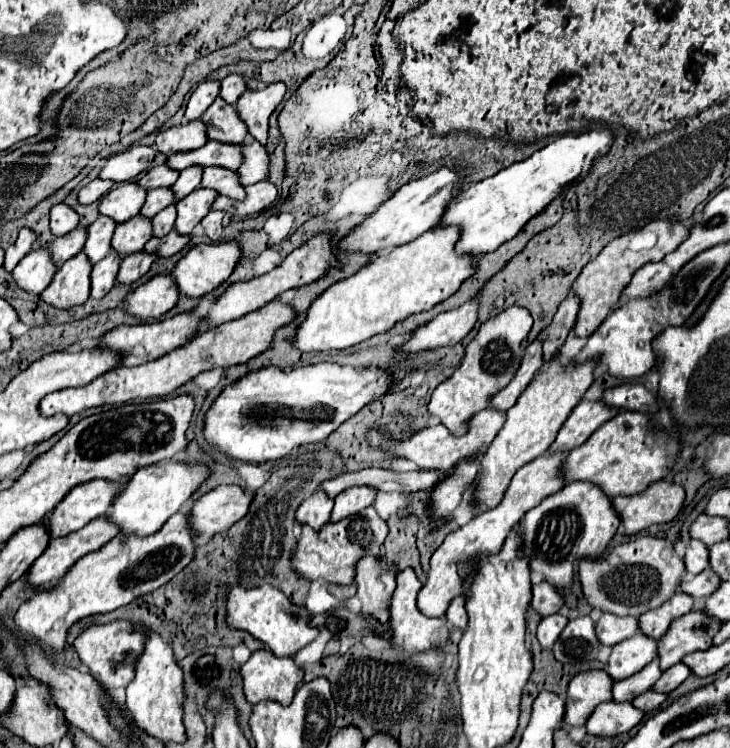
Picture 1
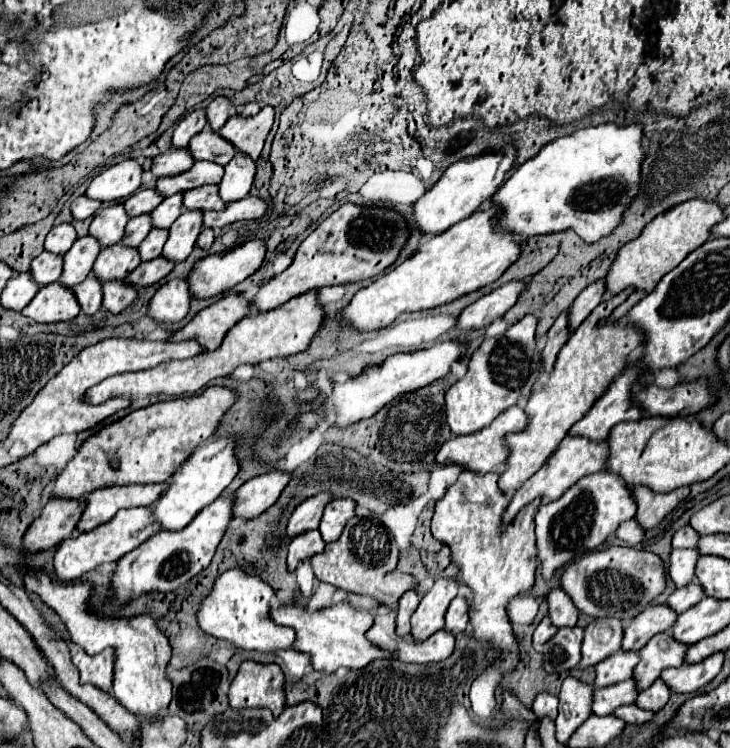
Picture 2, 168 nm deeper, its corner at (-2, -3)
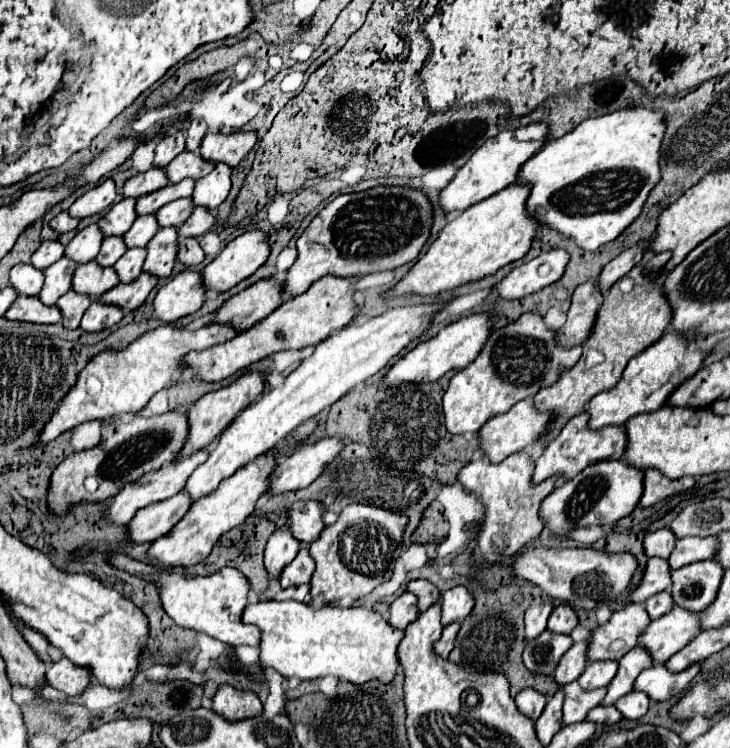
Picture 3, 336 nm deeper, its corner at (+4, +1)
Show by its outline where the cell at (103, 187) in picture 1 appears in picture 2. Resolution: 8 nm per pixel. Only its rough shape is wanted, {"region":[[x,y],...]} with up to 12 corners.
{"region":[[80,195],[72,201],[74,219],[92,217],[102,201]]}

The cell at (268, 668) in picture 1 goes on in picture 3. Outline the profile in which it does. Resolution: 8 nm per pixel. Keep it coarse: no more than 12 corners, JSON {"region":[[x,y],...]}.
{"region":[[222,685],[212,697],[214,713],[242,721],[262,713],[252,691]]}

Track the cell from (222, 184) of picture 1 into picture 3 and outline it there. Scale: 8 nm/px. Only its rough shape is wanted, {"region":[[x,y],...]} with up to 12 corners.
{"region":[[176,199],[156,213],[158,227],[182,225],[194,205]]}

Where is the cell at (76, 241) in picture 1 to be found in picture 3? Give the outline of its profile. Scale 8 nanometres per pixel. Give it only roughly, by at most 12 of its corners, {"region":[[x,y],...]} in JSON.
{"region":[[16,265],[10,285],[18,295],[34,297],[42,289],[42,271]]}

